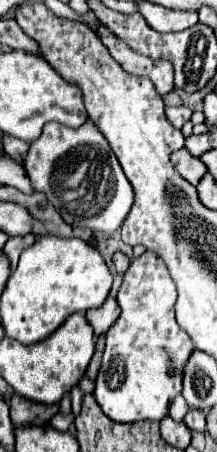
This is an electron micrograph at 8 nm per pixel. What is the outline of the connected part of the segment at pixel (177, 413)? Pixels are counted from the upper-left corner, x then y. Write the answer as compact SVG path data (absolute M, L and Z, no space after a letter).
M176 396L176 398L172 400L172 404L170 404L170 416L172 416L174 420L182 422L184 416L186 416L186 412L188 412L188 404L186 404L186 400L184 400L182 396Z

